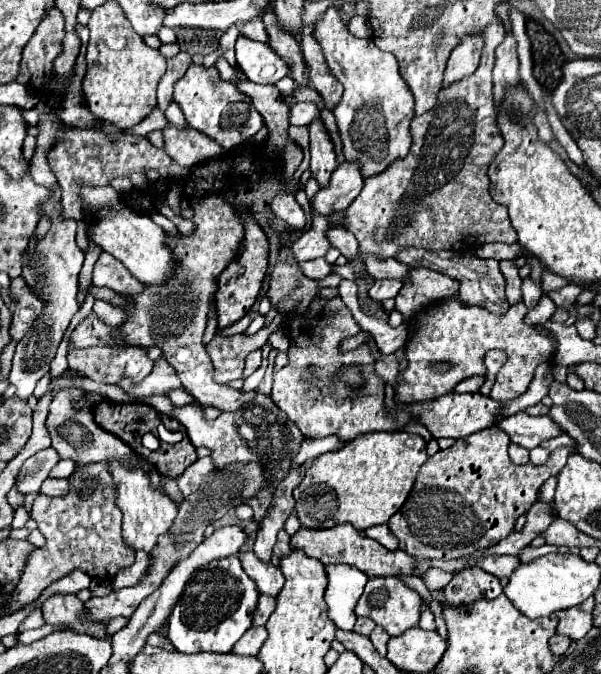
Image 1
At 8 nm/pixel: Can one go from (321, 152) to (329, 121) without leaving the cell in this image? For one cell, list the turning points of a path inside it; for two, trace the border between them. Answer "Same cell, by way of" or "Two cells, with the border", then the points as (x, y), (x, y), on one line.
Two cells, with the border (320, 117), (321, 120), (323, 120), (323, 124), (327, 129), (327, 132), (329, 133), (329, 136), (331, 137), (331, 140), (334, 144), (338, 166)

